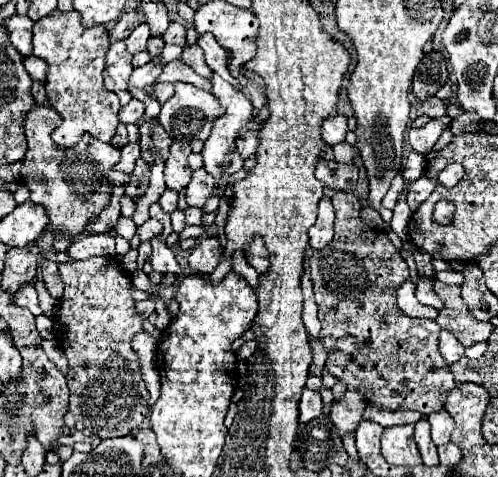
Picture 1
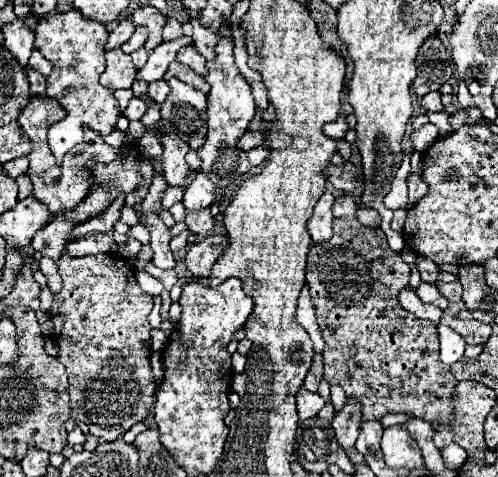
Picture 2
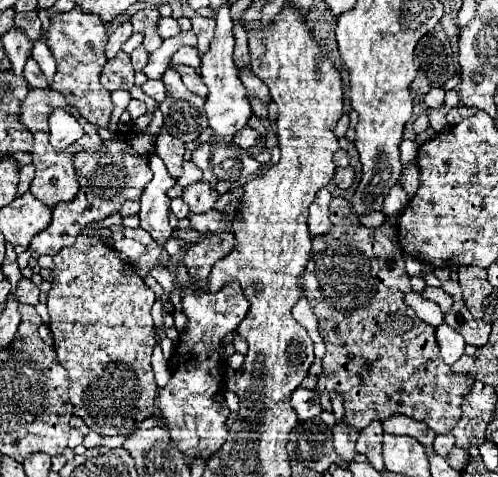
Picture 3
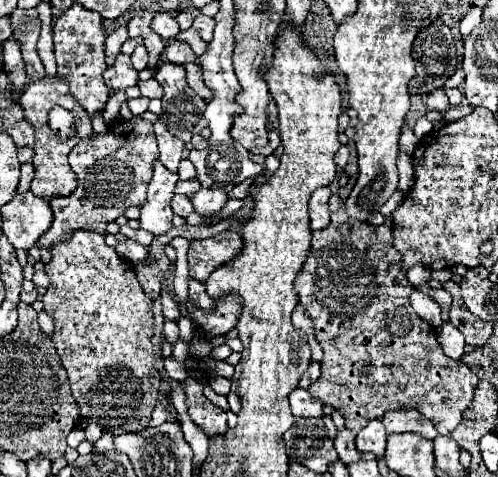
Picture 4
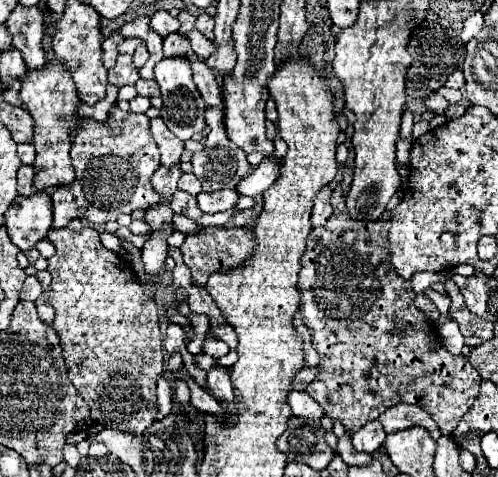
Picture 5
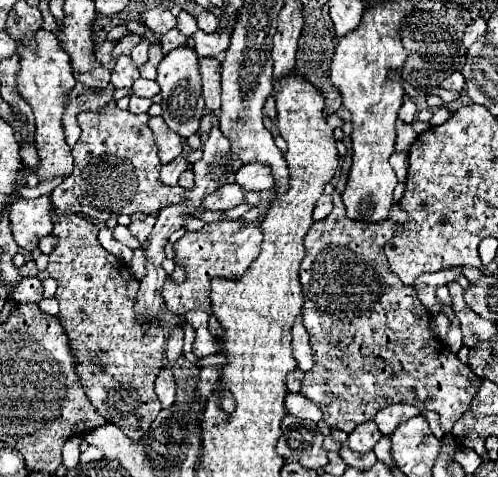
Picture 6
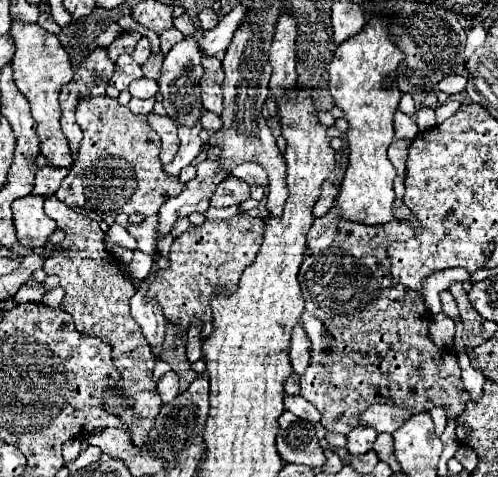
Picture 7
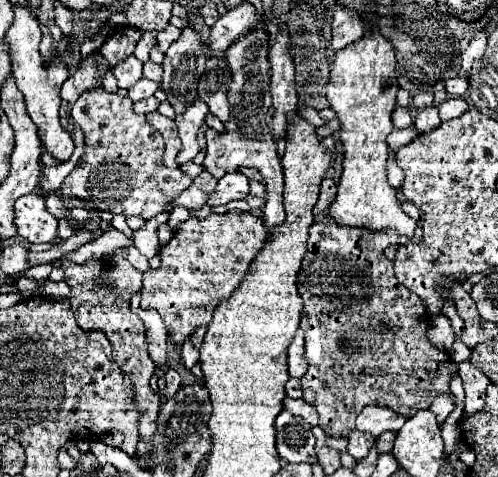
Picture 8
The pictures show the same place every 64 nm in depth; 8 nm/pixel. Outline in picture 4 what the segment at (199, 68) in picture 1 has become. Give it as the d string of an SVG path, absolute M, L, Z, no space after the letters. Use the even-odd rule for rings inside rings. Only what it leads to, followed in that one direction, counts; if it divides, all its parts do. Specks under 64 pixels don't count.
M168 40L168 46L164 50L164 62L172 62L172 64L196 64L198 62L198 56L192 52L192 48L188 48L186 42L178 42L178 40Z

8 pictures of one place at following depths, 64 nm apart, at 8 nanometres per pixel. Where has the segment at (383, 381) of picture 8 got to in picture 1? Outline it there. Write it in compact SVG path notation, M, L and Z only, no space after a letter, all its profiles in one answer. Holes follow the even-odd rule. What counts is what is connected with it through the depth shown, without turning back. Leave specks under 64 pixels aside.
M336 192L330 200L336 210L332 244L320 252L312 252L310 258L318 318L322 322L320 340L328 352L326 368L336 380L342 380L348 390L358 390L368 404L388 410L418 410L424 416L438 412L444 406L448 392L456 386L454 376L438 350L440 326L434 320L408 318L396 306L396 288L410 278L408 264L392 246L384 230L366 228L360 220L360 200L352 192Z

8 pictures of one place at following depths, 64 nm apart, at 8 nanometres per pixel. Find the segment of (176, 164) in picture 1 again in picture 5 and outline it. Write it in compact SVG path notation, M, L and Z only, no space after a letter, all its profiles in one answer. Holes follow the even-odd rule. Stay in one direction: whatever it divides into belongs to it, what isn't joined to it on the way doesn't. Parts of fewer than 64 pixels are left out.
M162 118L150 120L150 128L152 128L152 136L160 148L160 154L162 154L162 166L176 166L180 162L184 142L178 140L176 136L172 136L172 132L168 130L168 126L164 124Z

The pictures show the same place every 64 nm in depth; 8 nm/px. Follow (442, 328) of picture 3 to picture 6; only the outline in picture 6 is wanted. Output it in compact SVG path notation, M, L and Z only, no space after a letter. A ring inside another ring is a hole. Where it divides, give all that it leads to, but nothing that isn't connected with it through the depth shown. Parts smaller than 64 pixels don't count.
M456 324L450 326L450 330L448 330L446 338L444 338L444 344L446 344L448 350L452 350L454 354L462 348L462 332L460 332L460 326L456 326Z

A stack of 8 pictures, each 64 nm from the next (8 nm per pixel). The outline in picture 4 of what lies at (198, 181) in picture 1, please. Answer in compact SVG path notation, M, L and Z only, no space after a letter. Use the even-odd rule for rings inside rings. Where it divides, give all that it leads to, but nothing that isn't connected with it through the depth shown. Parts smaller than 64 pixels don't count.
M200 188L198 192L190 194L190 200L194 204L194 210L202 216L212 216L216 214L220 208L226 206L226 192L224 190L208 190L208 188Z

